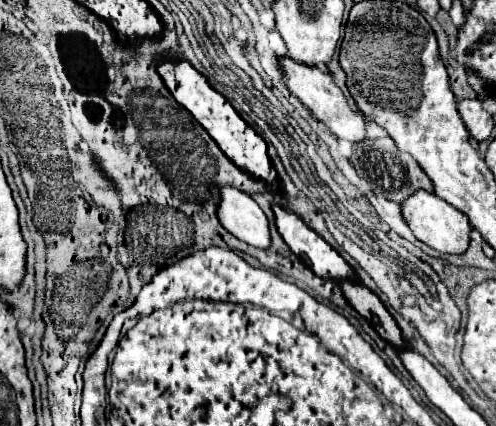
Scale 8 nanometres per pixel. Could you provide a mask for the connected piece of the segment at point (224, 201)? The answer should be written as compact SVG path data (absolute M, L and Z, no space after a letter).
M222 184L216 214L220 224L242 242L258 248L268 248L268 220L260 206L246 192L230 184Z

